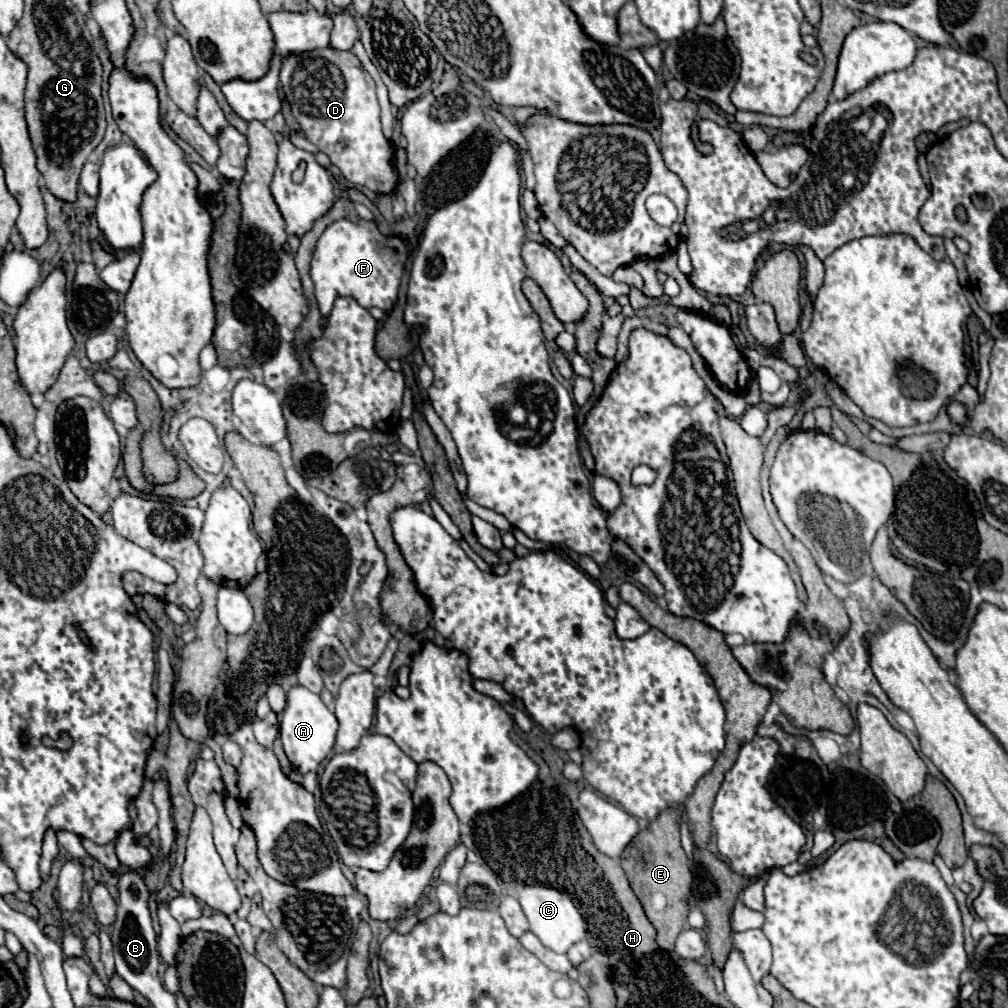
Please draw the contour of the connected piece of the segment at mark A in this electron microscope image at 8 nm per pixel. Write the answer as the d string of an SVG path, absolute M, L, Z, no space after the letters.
M294 686L287 693L286 708L282 714L282 722L280 722L280 736L282 736L282 744L284 744L284 752L290 760L290 764L300 772L316 772L320 762L330 754L332 746L334 746L334 738L336 738L336 730L338 730L338 720L336 716L324 706L324 702L320 700L318 694L310 692L304 686Z

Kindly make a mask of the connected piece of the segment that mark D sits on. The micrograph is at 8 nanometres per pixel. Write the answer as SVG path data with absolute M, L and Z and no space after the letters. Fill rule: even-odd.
M328 46L328 48L318 48L316 52L300 52L296 56L284 56L284 64L280 66L280 84L284 88L292 114L302 126L302 132L306 134L306 138L312 144L316 144L320 152L328 154L332 164L340 168L342 176L348 182L356 186L368 186L376 194L388 194L396 188L398 174L392 166L394 148L382 134L376 84L372 76L364 70L360 60L350 50L340 52Z

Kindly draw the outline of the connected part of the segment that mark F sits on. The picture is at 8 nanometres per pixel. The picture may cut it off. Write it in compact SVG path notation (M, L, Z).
M360 218L358 222L332 222L316 242L310 270L322 320L330 316L332 304L340 296L352 296L364 308L378 306L380 310L390 312L398 298L400 278L410 256L410 246L410 238L384 236L378 230L376 222L368 222L364 218Z

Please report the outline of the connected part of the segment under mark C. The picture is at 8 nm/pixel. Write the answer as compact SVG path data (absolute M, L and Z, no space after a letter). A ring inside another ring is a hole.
M524 886L522 894L518 896L518 902L530 922L530 930L538 936L538 940L546 948L554 952L568 952L572 944L586 938L586 922L578 912L578 908L568 898L568 894L546 886Z

